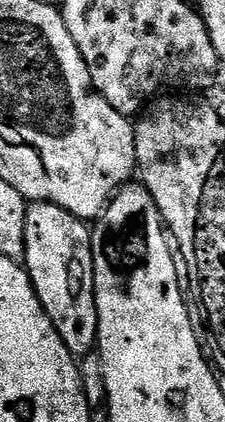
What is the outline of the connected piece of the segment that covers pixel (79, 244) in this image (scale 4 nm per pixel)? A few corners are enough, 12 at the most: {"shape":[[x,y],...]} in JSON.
{"shape":[[50,202],[27,210],[25,267],[41,306],[47,276],[95,280],[92,229]]}

